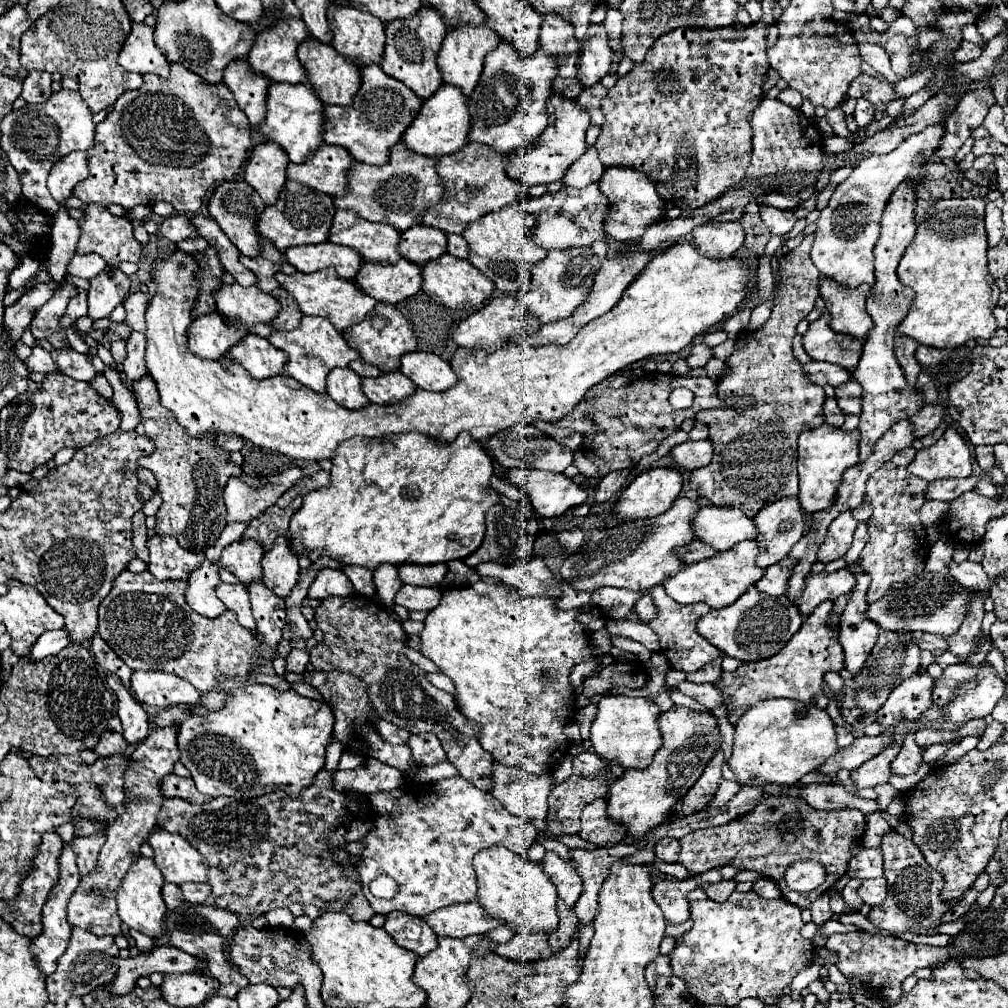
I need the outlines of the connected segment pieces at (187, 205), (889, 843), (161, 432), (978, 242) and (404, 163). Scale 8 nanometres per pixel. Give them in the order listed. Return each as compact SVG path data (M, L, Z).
M170 63L168 79L144 75L144 85L136 91L120 95L112 113L96 125L96 141L92 149L86 151L90 175L74 187L72 195L88 205L96 203L110 207L112 203L118 203L126 211L136 205L152 207L158 201L168 201L178 213L194 215L202 207L210 189L216 189L220 183L232 181L234 175L238 175L248 153L250 127L230 89L224 83L210 85L186 67Z
M894 829L886 831L882 837L882 853L884 853L884 877L888 879L888 897L882 905L872 907L868 919L874 927L888 931L892 935L912 933L920 935L924 929L938 929L942 925L942 917L952 911L962 897L942 901L942 887L944 877L936 869L932 869L920 849L906 839L904 835L896 833Z
M150 375L134 381L134 397L142 417L136 431L154 441L154 453L142 457L138 463L154 473L160 497L164 499L156 513L156 533L176 537L184 549L204 553L226 527L222 489L232 475L242 475L242 469L230 461L230 453L216 447L216 437L190 437L186 429L176 423L174 415L160 405L158 387Z
M948 199L928 209L916 229L914 241L898 265L898 277L914 289L908 315L898 329L922 345L946 349L968 339L990 339L996 331L994 307L1000 289L986 269L986 229L982 199Z
M396 143L390 153L392 159L382 167L372 167L366 163L352 165L348 175L350 191L348 195L334 199L334 205L342 209L354 209L366 221L390 223L398 231L406 231L412 225L418 225L422 213L442 197L442 179L436 171L438 159L414 153L404 143Z

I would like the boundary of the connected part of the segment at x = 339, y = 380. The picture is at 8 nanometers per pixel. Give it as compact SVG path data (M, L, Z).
M332 369L328 375L328 395L346 409L364 409L370 401L362 393L362 379L350 369Z

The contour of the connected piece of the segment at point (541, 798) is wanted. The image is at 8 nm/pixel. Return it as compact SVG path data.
M502 763L492 765L492 795L512 813L522 819L546 819L548 815L548 795L554 789L554 777L552 773L544 775L531 775L525 771L515 771L513 767L504 767Z

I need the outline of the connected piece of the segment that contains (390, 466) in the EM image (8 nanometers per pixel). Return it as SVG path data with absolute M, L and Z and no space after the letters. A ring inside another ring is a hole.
M466 431L452 443L440 443L422 433L394 435L384 443L352 437L338 447L332 459L332 485L308 493L302 509L294 513L288 539L290 551L310 561L328 555L342 567L358 565L370 571L382 563L400 567L404 563L436 565L466 559L482 543L486 511L498 503L498 495L488 491L492 471L490 455Z

